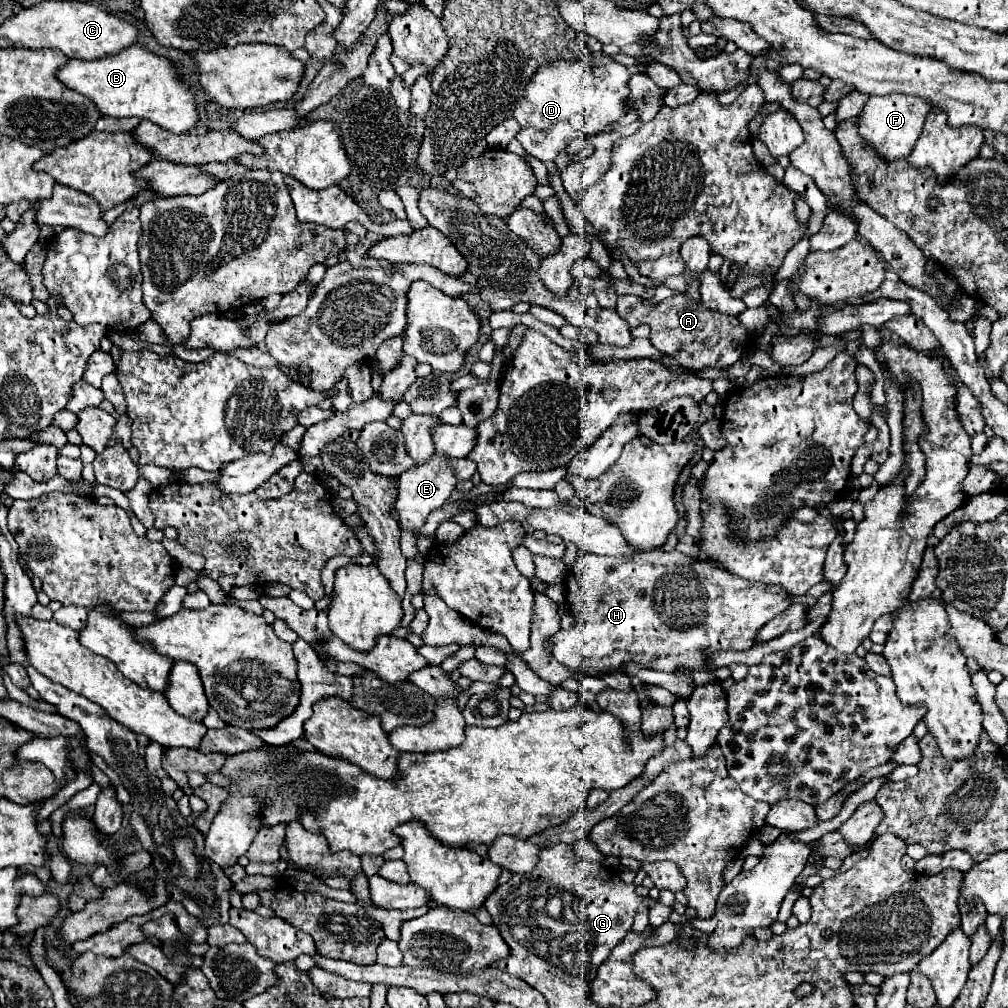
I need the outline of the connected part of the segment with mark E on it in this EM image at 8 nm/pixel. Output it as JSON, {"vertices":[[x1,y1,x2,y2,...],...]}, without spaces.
{"vertices":[[432,454,430,460,426,460,424,464,418,464,418,466,412,466,410,470,406,470,398,478,398,484,400,484,400,494,398,494,398,500,396,500,398,524,400,524,402,530,416,532,424,524,426,516,432,510,438,510,448,502,448,498,452,496,458,480,454,476,454,468,452,468,450,458,440,456,440,454]]}

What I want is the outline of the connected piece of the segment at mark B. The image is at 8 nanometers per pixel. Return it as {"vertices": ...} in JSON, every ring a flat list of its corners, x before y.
{"vertices":[[130,46,110,58,98,58,90,62,70,60,58,70,60,82,68,88,94,100,104,116,130,118,138,116,150,120,174,134,188,132,198,122,198,106,192,88,182,80,172,60,144,50,142,46]]}

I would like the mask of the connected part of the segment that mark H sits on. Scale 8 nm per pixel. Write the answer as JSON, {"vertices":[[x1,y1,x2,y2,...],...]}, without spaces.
{"vertices":[[650,550,630,558,578,554,566,576,566,602,570,604,574,624,554,634,552,654,568,670,586,664,592,674,600,670,620,670,628,660,668,674,684,666,696,672,704,668,706,658,716,650,752,648,758,630,792,604,790,594,782,586,734,578,734,574,710,562,696,560,678,550]]}

